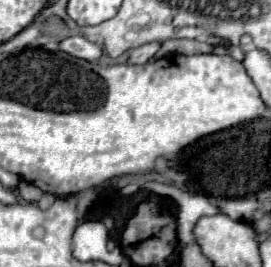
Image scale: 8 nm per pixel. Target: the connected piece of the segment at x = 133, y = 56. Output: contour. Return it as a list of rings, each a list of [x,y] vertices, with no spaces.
[[[154,41],[154,43],[146,43],[142,47],[136,47],[134,51],[130,51],[130,63],[148,63],[156,51],[160,49],[160,43]]]

